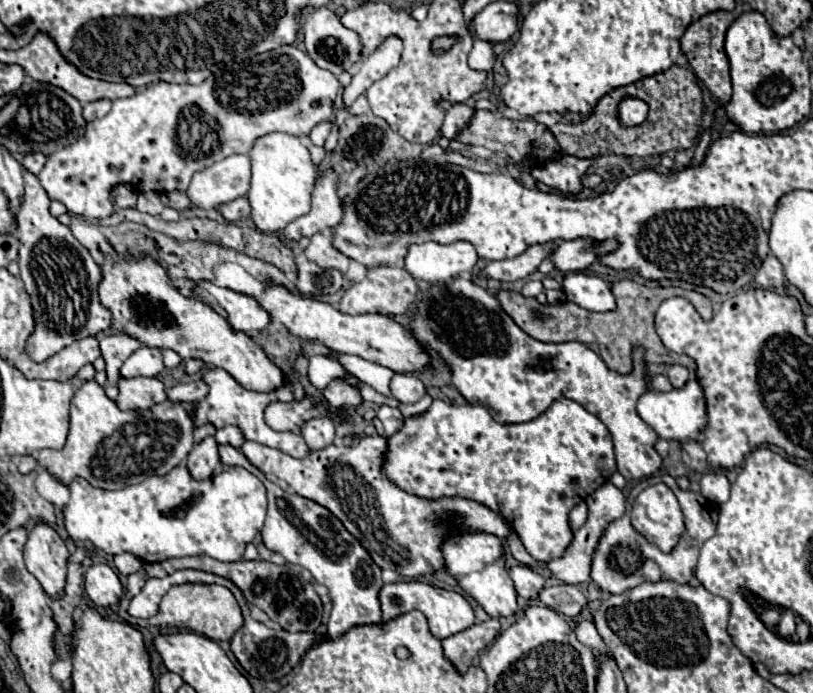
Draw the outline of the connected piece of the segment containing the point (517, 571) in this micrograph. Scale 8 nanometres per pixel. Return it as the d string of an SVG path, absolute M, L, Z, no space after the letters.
M515 565L511 567L509 571L513 583L515 583L515 589L521 597L525 599L535 599L539 595L539 591L543 589L543 583L545 579L531 567L525 567L525 565Z

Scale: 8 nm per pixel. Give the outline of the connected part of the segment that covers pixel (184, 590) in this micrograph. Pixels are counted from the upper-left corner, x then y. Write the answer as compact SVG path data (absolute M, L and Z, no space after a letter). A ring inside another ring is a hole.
M133 573L129 575L129 581L127 581L127 591L125 595L121 597L121 603L119 603L119 617L125 619L127 623L131 625L141 625L141 627L149 627L149 625L173 625L173 627L187 627L191 631L197 631L213 641L227 641L233 637L233 633L243 625L243 617L241 617L241 609L233 597L233 593L227 589L227 587L221 587L221 585L193 585L193 583L185 583L185 585L177 585L177 587L171 587L165 595L163 595L163 601L159 605L159 611L157 615L149 617L149 619L135 619L127 613L127 607L129 607L129 601L133 599L133 595L139 593L139 589L145 585L145 579L143 575L139 573Z

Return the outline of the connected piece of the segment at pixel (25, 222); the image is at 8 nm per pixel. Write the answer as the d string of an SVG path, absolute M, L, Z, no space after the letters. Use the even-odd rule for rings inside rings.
M23 171L25 199L19 209L19 271L27 295L31 297L35 329L27 339L25 351L35 363L43 363L57 355L63 347L97 333L105 333L111 327L111 315L99 305L99 265L89 251L71 235L69 227L61 225L49 213L47 191L39 185L33 173ZM83 291L95 291L93 295Z

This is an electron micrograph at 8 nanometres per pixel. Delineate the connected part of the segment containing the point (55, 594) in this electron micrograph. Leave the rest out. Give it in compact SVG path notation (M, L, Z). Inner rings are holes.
M45 523L35 525L23 553L27 571L37 577L45 593L51 599L61 599L65 595L69 551L57 531Z

